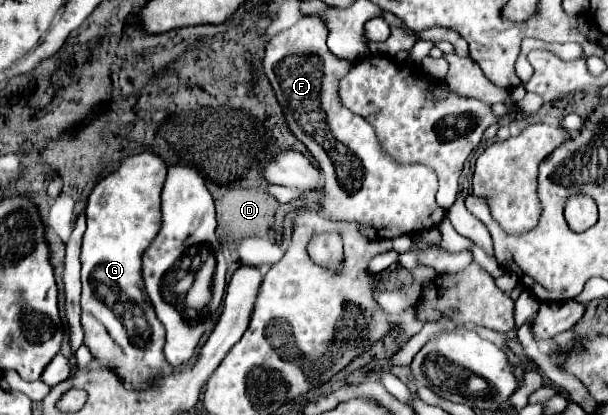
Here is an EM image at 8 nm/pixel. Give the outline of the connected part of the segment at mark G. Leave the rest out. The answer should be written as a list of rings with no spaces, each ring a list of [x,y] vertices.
[[[143,151],[141,155],[129,155],[123,159],[119,169],[103,177],[91,191],[87,201],[87,231],[83,235],[81,245],[81,281],[83,281],[83,297],[81,297],[81,325],[85,329],[85,345],[97,359],[111,359],[109,367],[113,367],[119,377],[125,381],[125,387],[145,387],[157,373],[171,373],[171,365],[165,361],[163,343],[165,329],[155,317],[155,311],[143,291],[141,279],[141,255],[155,239],[161,223],[159,213],[159,195],[165,181],[167,165],[153,151]]]

